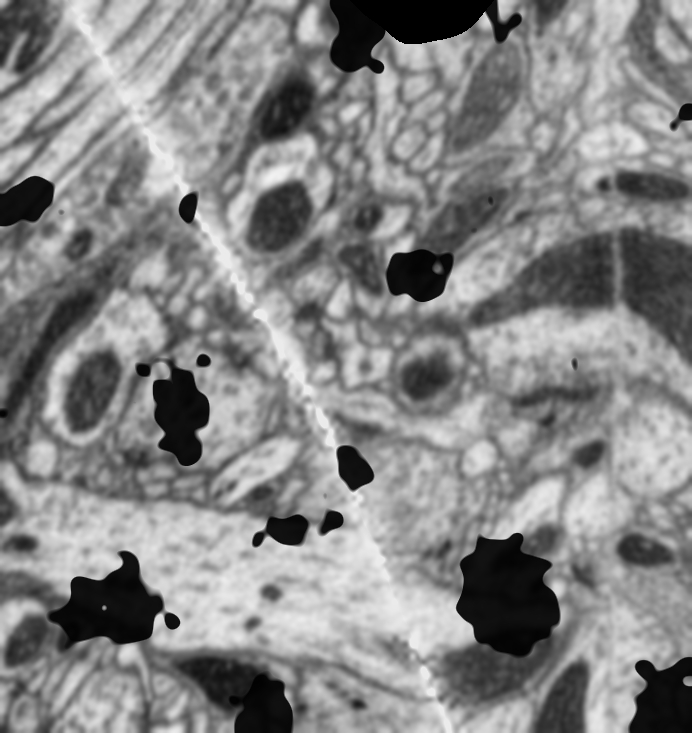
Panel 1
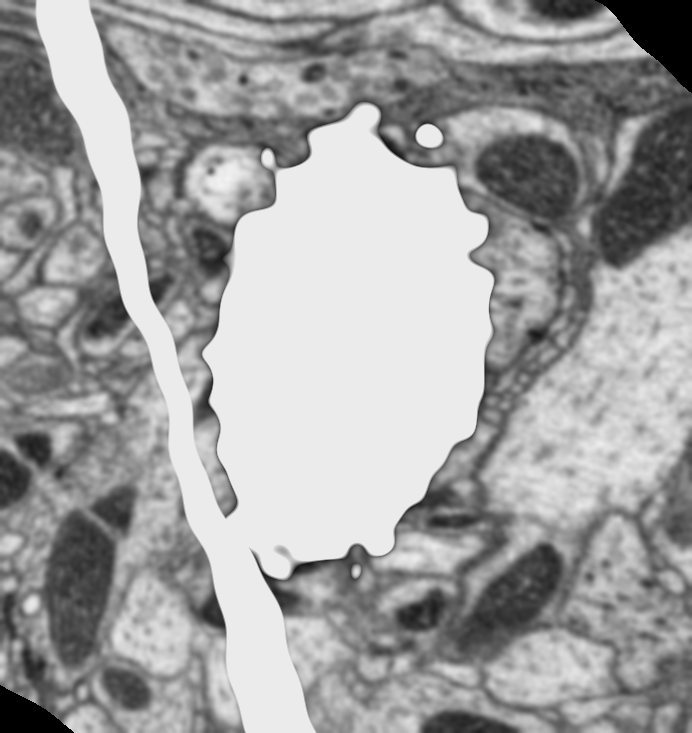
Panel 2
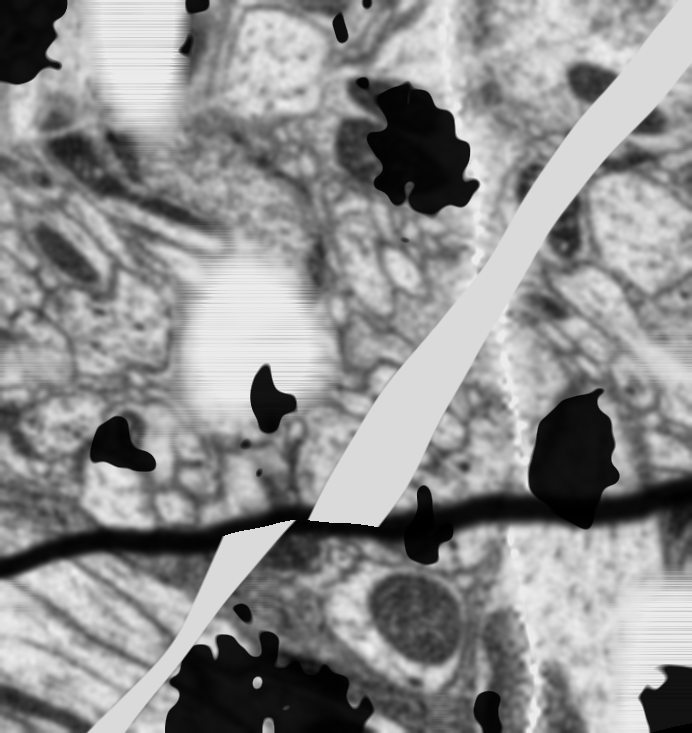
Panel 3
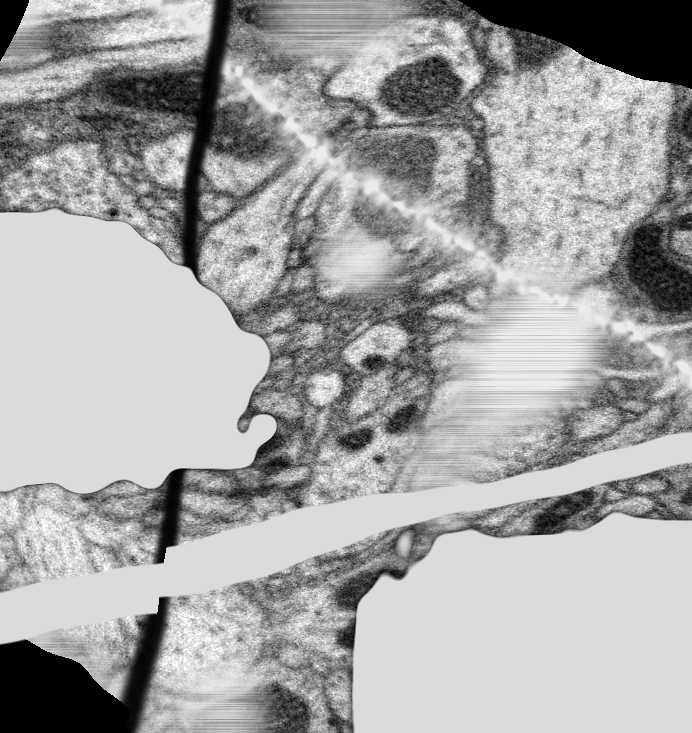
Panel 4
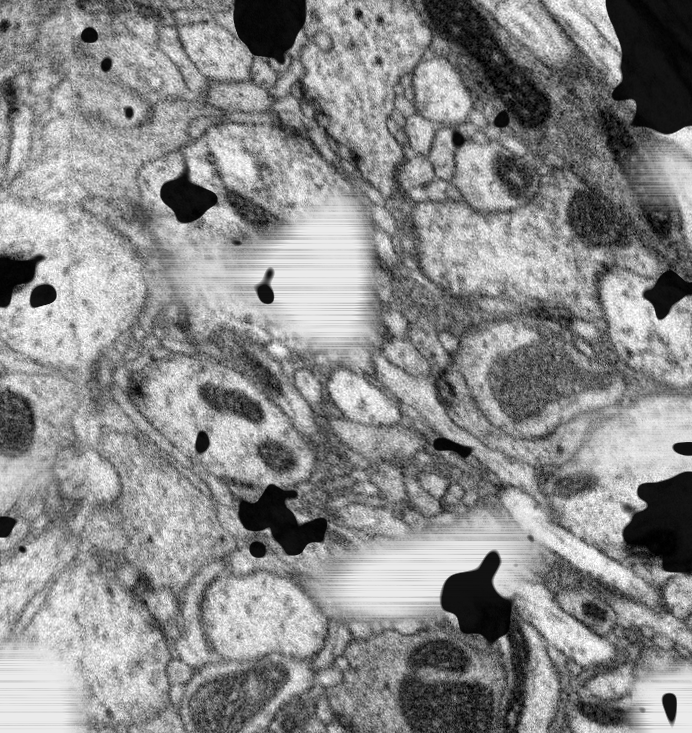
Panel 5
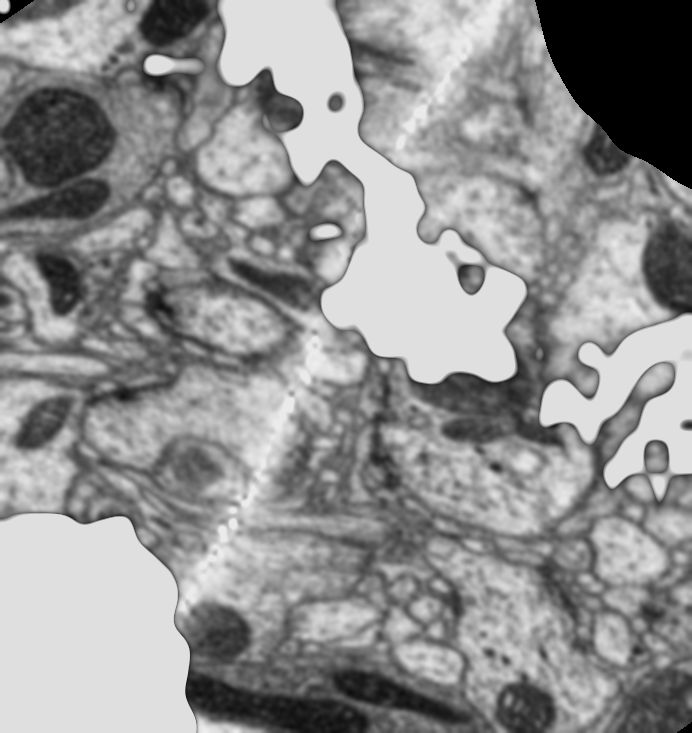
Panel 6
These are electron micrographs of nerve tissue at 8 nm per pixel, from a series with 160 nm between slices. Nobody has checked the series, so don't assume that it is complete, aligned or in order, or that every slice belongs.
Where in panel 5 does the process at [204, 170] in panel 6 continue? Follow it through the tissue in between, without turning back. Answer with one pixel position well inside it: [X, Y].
[248, 618]

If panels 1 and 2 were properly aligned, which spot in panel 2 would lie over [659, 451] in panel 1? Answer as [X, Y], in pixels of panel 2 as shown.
[163, 657]

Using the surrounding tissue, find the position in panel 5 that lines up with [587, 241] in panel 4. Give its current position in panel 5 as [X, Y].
[554, 560]

